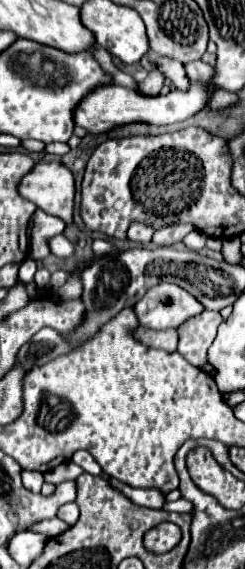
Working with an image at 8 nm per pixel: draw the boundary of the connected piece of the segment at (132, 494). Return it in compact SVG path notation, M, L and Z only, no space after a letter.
M109 478L109 484L115 486L115 488L119 488L127 498L131 498L131 500L133 500L135 504L139 504L139 506L163 508L163 504L165 504L165 496L161 496L155 488L147 488L147 490L143 490L143 488L131 488L131 486L127 486L127 484L117 482L115 478Z

